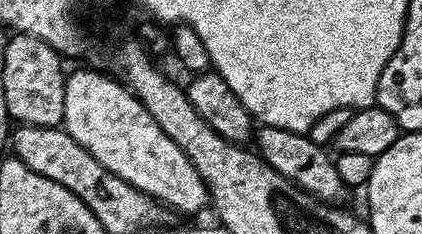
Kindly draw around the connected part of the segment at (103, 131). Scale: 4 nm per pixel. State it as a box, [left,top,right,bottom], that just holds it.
[63,70,209,214]

